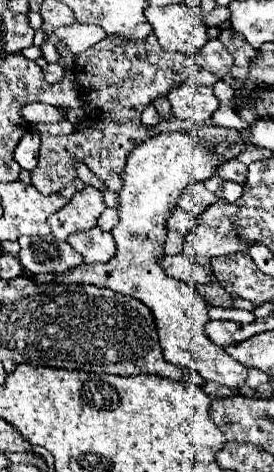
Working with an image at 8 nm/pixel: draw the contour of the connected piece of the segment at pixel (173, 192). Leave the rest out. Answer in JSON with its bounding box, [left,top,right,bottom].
[56,128,248,388]

